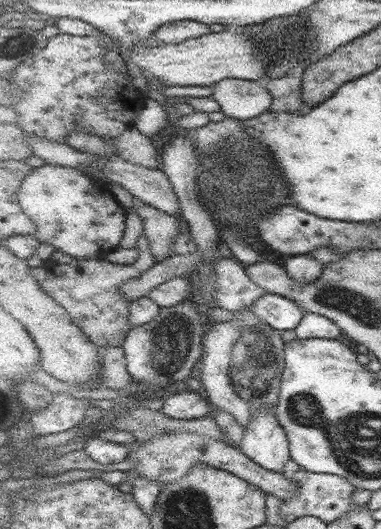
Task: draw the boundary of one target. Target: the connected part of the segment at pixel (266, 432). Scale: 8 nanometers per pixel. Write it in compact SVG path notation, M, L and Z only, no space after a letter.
M265 408L251 420L242 449L263 467L284 473L292 458L290 437L275 408Z

